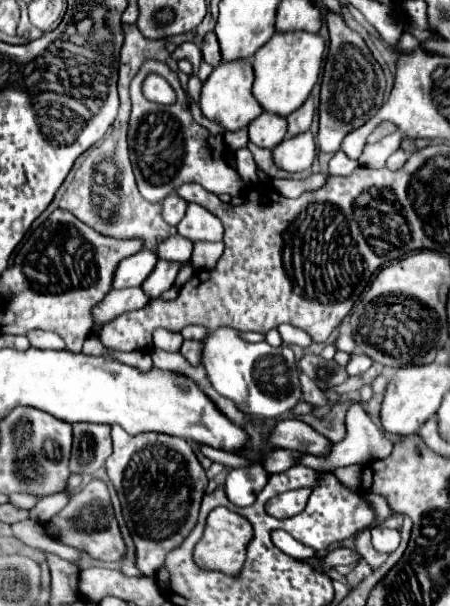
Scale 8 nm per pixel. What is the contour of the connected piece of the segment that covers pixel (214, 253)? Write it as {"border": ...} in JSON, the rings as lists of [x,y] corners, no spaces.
{"border":[[[197,242],[193,248],[191,264],[195,270],[209,270],[223,254],[223,242]]]}

